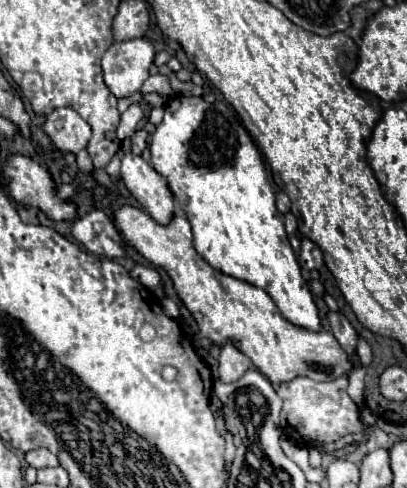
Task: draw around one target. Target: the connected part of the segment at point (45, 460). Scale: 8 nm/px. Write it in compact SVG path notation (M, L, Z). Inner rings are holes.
M35 449L35 451L29 451L25 455L27 463L33 465L35 469L43 469L43 467L57 467L59 465L59 459L57 455L53 455L51 451L47 449Z

